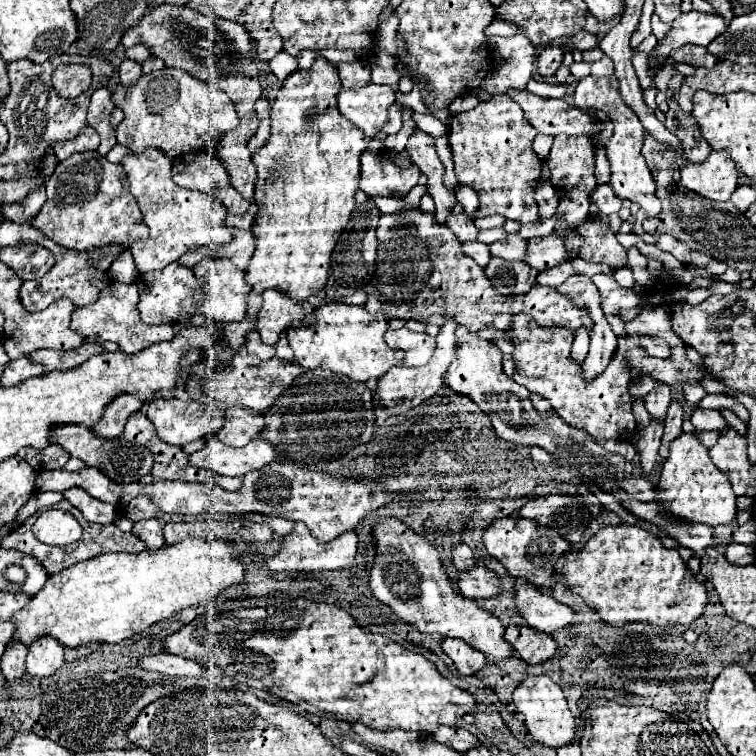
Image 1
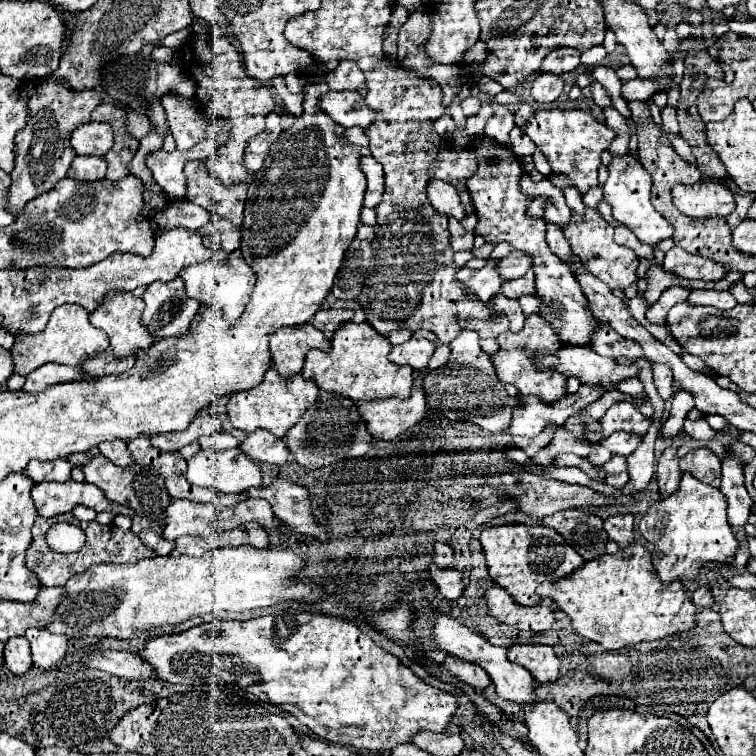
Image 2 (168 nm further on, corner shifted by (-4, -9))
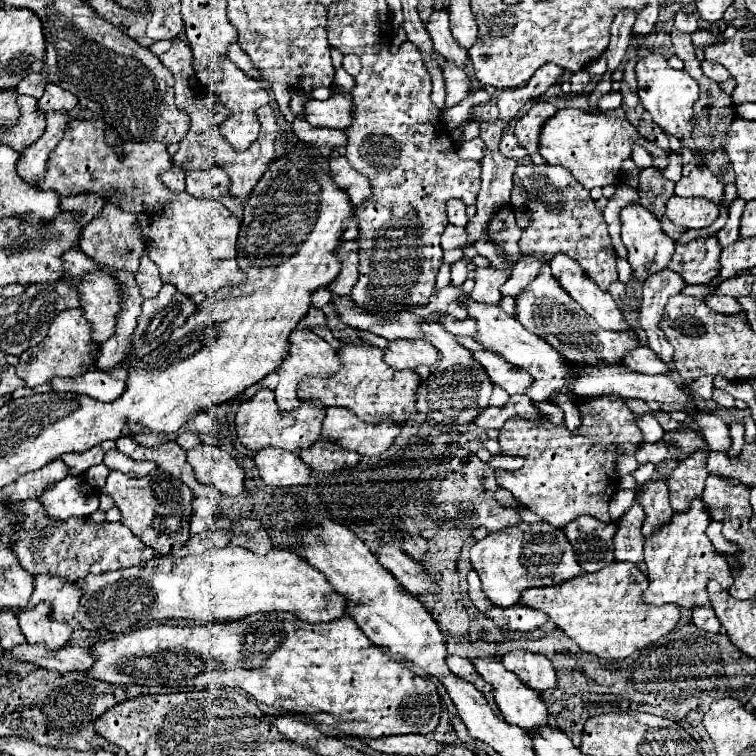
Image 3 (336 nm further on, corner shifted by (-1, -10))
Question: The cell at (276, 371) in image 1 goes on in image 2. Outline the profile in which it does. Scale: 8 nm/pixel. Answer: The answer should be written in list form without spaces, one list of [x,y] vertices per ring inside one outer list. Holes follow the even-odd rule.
[[[269,368],[259,386],[229,396],[227,416],[235,428],[247,434],[257,428],[265,428],[275,436],[283,438],[285,432],[291,426],[295,426],[297,420],[303,416],[303,412],[317,400],[317,394],[319,388],[315,386],[315,382],[307,382],[301,374],[295,374],[295,378],[279,378],[279,372],[275,368]]]

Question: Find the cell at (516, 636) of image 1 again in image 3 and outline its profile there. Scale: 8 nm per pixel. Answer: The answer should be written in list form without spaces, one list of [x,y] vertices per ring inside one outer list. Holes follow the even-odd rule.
[[[510,651],[502,657],[502,665],[516,673],[522,683],[538,693],[544,693],[556,685],[556,671],[548,657],[526,653],[526,651]]]

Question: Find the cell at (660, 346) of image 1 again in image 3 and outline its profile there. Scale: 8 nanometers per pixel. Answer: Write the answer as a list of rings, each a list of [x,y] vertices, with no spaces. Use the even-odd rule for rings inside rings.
[[[562,253],[556,255],[556,259],[552,259],[550,263],[550,269],[560,287],[604,329],[612,331],[630,329],[628,321],[624,319],[624,313],[620,311],[612,295],[600,291],[596,283],[592,283],[592,279],[588,279],[588,275],[584,275],[584,271],[576,267],[576,263],[572,263],[568,255]]]

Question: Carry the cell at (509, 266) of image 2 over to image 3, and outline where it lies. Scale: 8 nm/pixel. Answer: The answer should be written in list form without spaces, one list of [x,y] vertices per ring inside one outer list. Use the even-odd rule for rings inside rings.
[[[486,267],[486,269],[476,269],[474,271],[474,289],[472,289],[472,299],[486,303],[486,305],[498,305],[502,295],[500,293],[500,285],[504,285],[508,279],[506,271],[494,269],[494,267]]]

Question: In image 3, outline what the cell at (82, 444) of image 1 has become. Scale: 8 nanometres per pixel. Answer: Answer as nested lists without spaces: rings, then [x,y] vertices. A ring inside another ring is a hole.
[[[112,471],[106,479],[106,485],[102,491],[110,493],[114,503],[118,505],[122,513],[122,523],[148,547],[152,547],[156,553],[172,553],[172,549],[182,547],[188,541],[188,529],[190,519],[194,515],[192,501],[194,495],[188,489],[188,485],[180,483],[180,479],[174,479],[166,471],[154,471],[152,475],[146,475],[142,479],[132,479],[120,471]]]

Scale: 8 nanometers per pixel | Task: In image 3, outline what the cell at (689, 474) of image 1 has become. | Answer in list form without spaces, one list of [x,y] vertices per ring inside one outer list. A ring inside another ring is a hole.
[[[694,499],[690,511],[676,513],[668,525],[660,527],[652,537],[646,537],[644,561],[648,567],[650,585],[642,593],[644,603],[648,605],[674,603],[684,609],[710,607],[706,591],[710,579],[716,579],[726,591],[732,587],[734,577],[730,573],[728,559],[726,555],[714,553],[714,547],[706,535],[708,525],[710,525],[710,515],[706,513],[702,501]]]

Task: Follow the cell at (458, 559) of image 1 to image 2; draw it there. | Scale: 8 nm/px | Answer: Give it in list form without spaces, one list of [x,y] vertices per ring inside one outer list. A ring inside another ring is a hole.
[[[435,542],[435,564],[441,566],[441,568],[451,568],[453,566],[453,558],[455,558],[455,552],[449,544],[441,544],[441,542]]]

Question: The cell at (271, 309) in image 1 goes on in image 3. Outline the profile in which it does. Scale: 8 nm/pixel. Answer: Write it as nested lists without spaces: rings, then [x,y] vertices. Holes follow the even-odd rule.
[[[296,329],[296,331],[292,331],[288,357],[276,369],[276,373],[280,377],[280,383],[274,389],[278,409],[284,411],[284,413],[288,413],[288,411],[294,411],[296,407],[300,407],[300,397],[296,395],[296,389],[302,383],[302,379],[306,379],[306,377],[328,377],[328,375],[334,375],[338,369],[340,369],[338,353],[322,337],[318,337],[316,333],[312,333],[308,329]]]

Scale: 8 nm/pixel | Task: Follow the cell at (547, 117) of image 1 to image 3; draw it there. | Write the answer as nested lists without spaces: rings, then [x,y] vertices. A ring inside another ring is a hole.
[[[560,109],[540,133],[540,155],[548,161],[548,165],[562,165],[572,171],[572,175],[586,187],[606,187],[606,185],[618,185],[620,183],[620,171],[622,163],[632,155],[632,147],[642,145],[654,159],[654,167],[664,171],[668,167],[670,153],[666,149],[660,149],[640,137],[636,129],[626,119],[614,119],[606,117],[604,113],[592,113],[592,111],[580,111],[580,109]]]

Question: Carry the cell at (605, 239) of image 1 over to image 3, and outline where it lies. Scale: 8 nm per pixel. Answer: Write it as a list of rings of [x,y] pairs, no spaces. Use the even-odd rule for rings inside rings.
[[[518,163],[514,171],[514,187],[520,187],[528,195],[532,195],[532,199],[526,205],[532,217],[530,225],[522,231],[520,237],[520,251],[524,251],[524,259],[518,259],[510,279],[500,287],[500,293],[516,297],[532,279],[536,279],[540,263],[550,263],[552,257],[558,253],[564,253],[570,259],[574,259],[582,267],[582,271],[602,291],[606,291],[608,285],[618,279],[616,251],[610,243],[608,225],[602,217],[602,211],[596,207],[594,199],[590,197],[590,191],[580,187],[580,183],[572,179],[572,173],[568,169],[552,167],[548,163]]]

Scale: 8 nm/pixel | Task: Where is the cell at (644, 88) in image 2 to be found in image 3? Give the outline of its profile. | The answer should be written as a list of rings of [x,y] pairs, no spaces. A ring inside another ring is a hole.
[[[610,91],[610,93],[606,93],[606,95],[598,101],[596,109],[598,109],[600,113],[606,113],[606,111],[610,111],[610,109],[618,109],[620,103],[622,103],[622,95],[616,93],[616,91]]]

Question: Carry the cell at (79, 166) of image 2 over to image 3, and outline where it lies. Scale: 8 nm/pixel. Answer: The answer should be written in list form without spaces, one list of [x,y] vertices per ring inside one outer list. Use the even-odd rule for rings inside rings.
[[[70,195],[60,201],[62,211],[80,213],[80,227],[86,227],[104,207],[104,201],[98,195]]]

